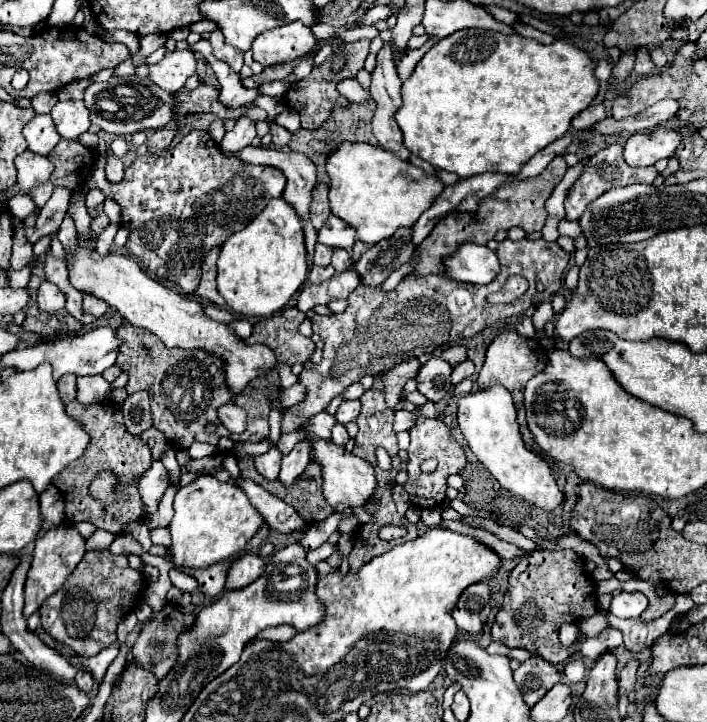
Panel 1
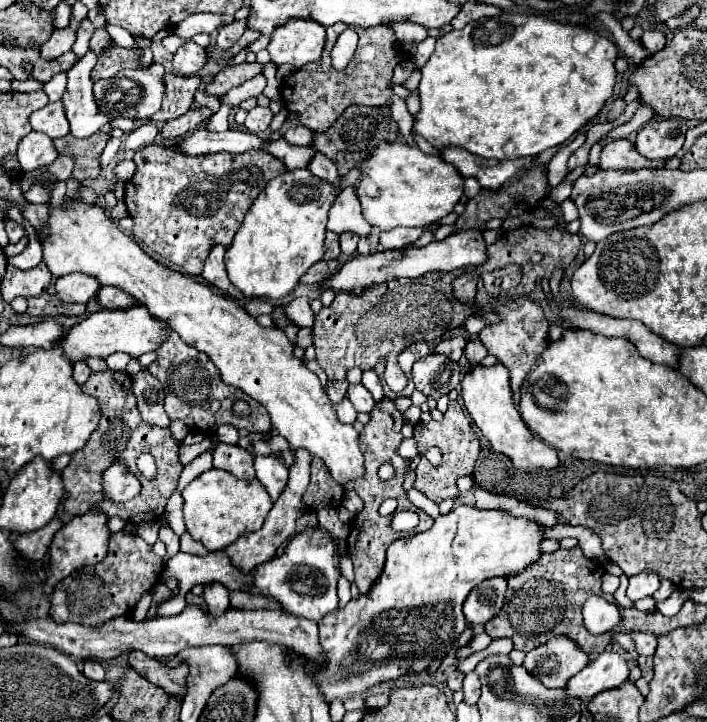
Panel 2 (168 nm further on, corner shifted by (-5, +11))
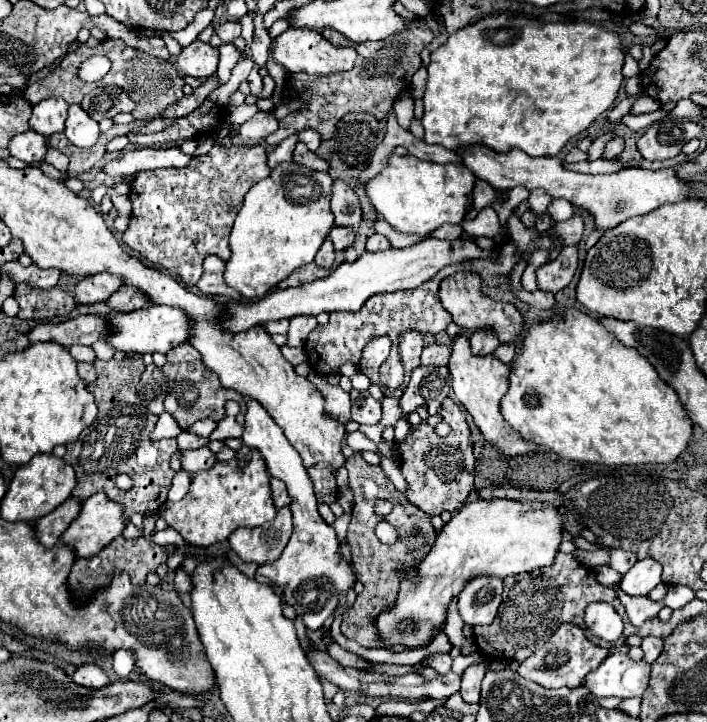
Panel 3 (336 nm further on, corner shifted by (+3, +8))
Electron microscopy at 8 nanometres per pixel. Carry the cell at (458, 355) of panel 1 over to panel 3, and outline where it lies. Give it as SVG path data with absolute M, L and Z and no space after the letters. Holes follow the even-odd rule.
M434 343L430 347L424 347L422 365L448 365L450 355L452 355L452 347L450 345Z

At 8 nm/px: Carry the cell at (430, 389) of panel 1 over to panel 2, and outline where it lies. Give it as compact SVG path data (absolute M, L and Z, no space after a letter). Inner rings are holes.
M428 354L414 364L412 380L416 390L438 400L460 384L460 366L442 354Z

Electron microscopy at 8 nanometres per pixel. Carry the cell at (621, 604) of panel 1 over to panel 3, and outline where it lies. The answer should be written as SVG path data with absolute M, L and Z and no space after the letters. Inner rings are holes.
M640 559L636 565L622 577L620 589L626 595L648 595L660 583L662 567L654 559Z

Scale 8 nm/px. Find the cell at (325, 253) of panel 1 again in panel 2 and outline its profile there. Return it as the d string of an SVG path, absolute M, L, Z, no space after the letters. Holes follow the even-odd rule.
M326 232L326 254L324 260L336 260L340 256L340 244L338 244L338 234Z

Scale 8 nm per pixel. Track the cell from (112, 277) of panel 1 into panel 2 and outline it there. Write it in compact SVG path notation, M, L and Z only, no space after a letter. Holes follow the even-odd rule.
M74 200L70 208L64 208L64 204L52 208L48 206L48 222L44 230L38 234L38 240L44 248L44 262L48 270L60 278L72 272L84 272L100 280L102 286L116 286L132 294L142 306L150 310L152 316L162 318L170 324L170 328L190 346L196 350L202 350L220 370L224 384L240 388L244 394L260 402L272 420L274 432L284 436L290 446L296 448L306 448L312 456L318 456L324 460L328 466L330 474L338 484L346 484L350 480L356 480L362 476L364 470L364 456L358 448L358 432L354 430L352 424L342 424L334 412L332 402L324 394L324 388L314 372L304 368L302 360L294 356L294 346L286 338L286 334L280 328L264 328L256 322L254 316L250 316L244 306L228 296L212 292L212 288L196 282L194 278L188 278L180 272L174 272L156 260L152 260L144 250L130 238L126 236L118 224L114 224L108 214L96 206L96 204L84 204L80 200Z

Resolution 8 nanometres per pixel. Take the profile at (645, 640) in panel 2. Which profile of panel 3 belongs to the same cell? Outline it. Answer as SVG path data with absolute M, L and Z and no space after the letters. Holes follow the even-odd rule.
M644 637L640 647L644 651L644 661L646 663L654 663L656 657L662 653L662 639L658 639L658 637Z

